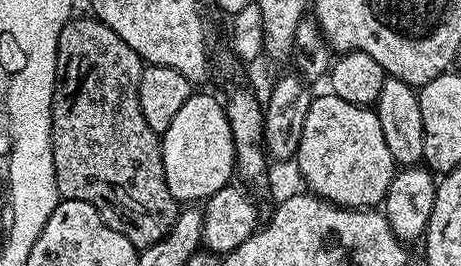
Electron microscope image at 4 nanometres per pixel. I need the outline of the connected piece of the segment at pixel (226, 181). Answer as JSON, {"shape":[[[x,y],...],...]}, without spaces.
{"shape":[[[194,93],[190,96],[186,105],[178,109],[174,121],[170,121],[170,129],[162,132],[160,152],[162,169],[166,173],[166,185],[177,204],[199,204],[218,193],[218,189],[229,186],[234,179],[236,146],[223,102],[212,95]]]}

